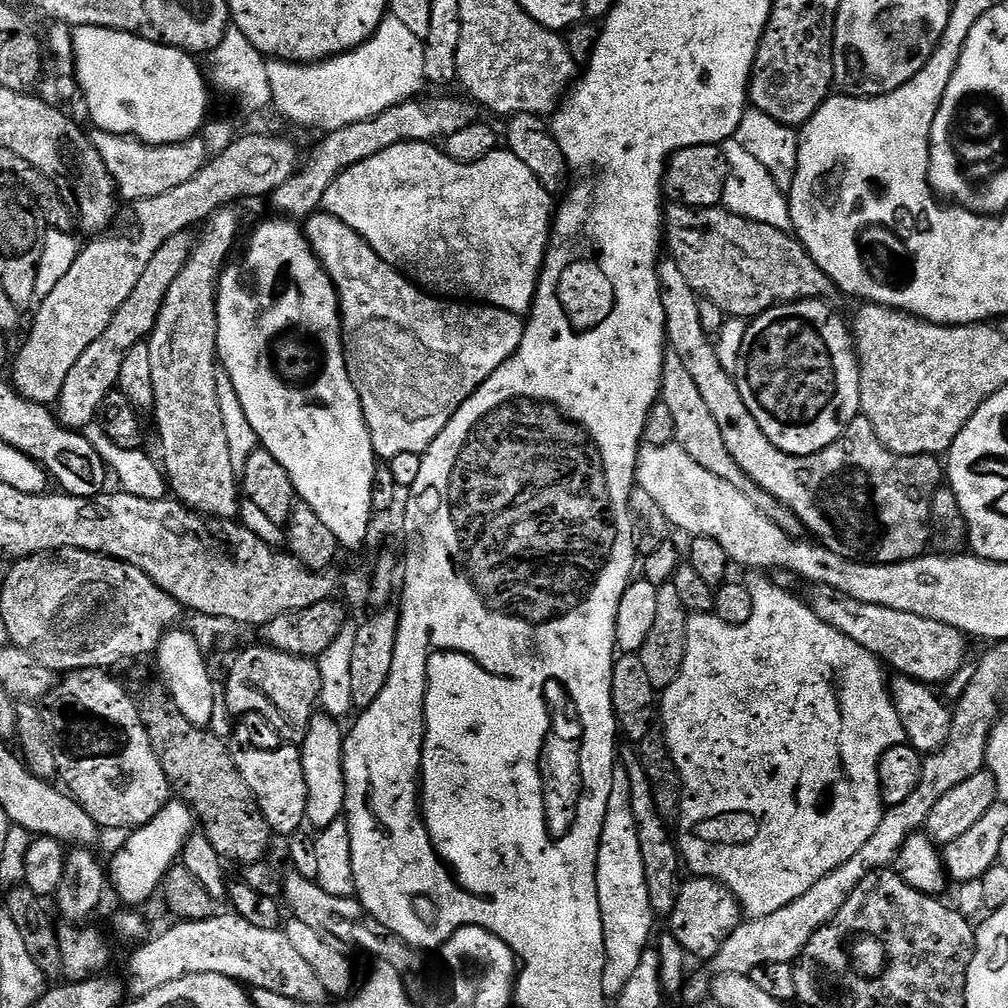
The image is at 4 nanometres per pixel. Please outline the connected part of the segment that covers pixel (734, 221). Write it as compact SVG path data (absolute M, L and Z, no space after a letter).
M672 204L664 213L662 232L666 237L667 255L678 262L686 282L690 282L701 301L718 306L725 317L755 318L779 303L795 304L801 298L823 297L823 292L830 288L828 275L814 262L814 258L808 256L808 251L800 245L795 235L736 216L723 206L687 208Z

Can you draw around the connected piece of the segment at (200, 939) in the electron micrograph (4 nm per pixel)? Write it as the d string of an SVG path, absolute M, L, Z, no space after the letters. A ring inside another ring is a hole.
M217 914L206 918L202 922L182 920L173 923L173 928L165 930L161 936L153 935L128 960L128 980L126 979L126 992L129 997L139 998L166 986L166 982L178 982L178 978L186 978L194 974L222 974L226 978L235 980L249 989L270 990L274 994L282 994L282 998L294 998L305 1006L320 1004L329 999L329 994L318 982L314 970L301 958L298 949L290 943L290 938L280 928L262 930L258 926L250 926L246 918L235 914Z

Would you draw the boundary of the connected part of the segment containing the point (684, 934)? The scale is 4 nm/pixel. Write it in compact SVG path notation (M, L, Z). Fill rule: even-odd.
M696 876L681 883L678 902L670 917L670 932L681 943L687 955L710 962L722 950L722 942L738 930L742 922L742 909L738 898L724 884L710 876ZM692 879L692 880L688 880Z

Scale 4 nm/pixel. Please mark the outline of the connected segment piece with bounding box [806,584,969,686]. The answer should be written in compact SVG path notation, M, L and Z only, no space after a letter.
M813 584L807 590L806 603L822 623L853 640L856 647L865 648L889 669L897 668L901 677L937 686L950 679L964 664L969 641L954 626L930 618L918 618L918 614L858 602L858 598L850 598L850 594L842 594L830 586Z

